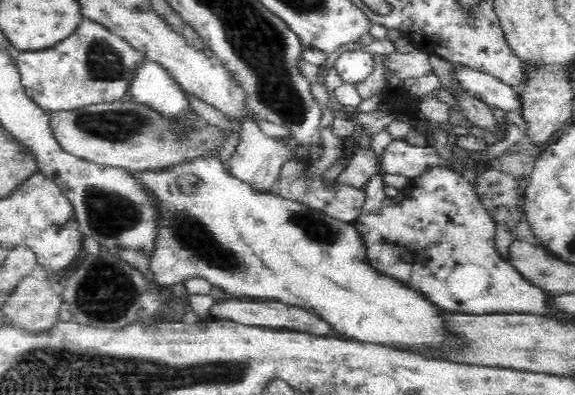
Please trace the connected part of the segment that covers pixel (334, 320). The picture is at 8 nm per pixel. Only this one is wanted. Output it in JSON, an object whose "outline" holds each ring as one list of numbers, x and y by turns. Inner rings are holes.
{"outline":[[217,158,178,166,168,172,134,175,144,181,162,203,162,234,156,238,156,254,149,264,152,287,160,292,198,277,237,298,262,298,314,309,336,330,356,340,374,341,400,351,409,348,412,352,418,352,424,345,453,343,441,332,438,308,402,284,373,272,363,261,363,244,352,224,329,220,301,204,277,198,276,194,255,194,251,188,225,174]]}

